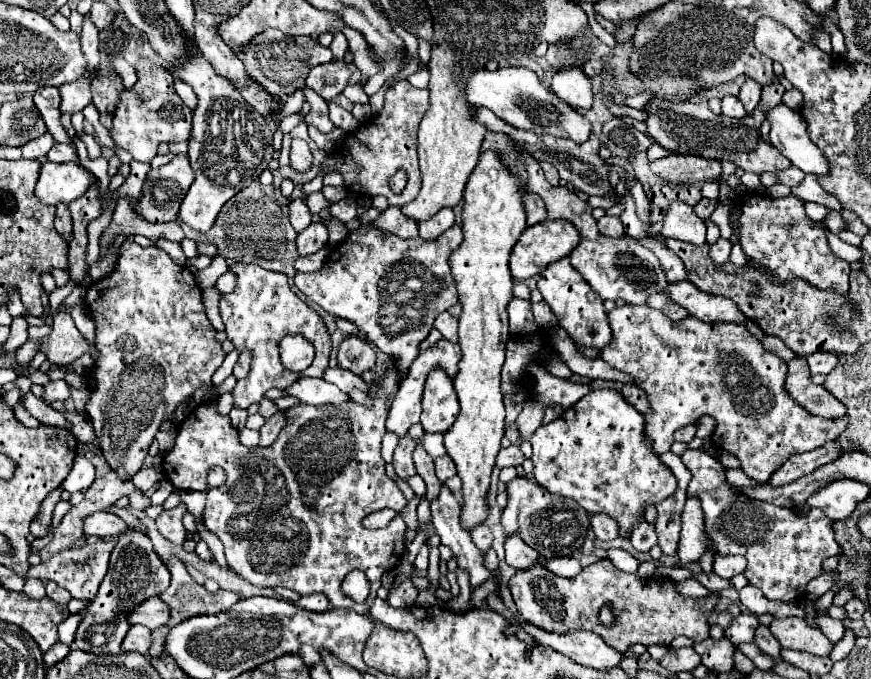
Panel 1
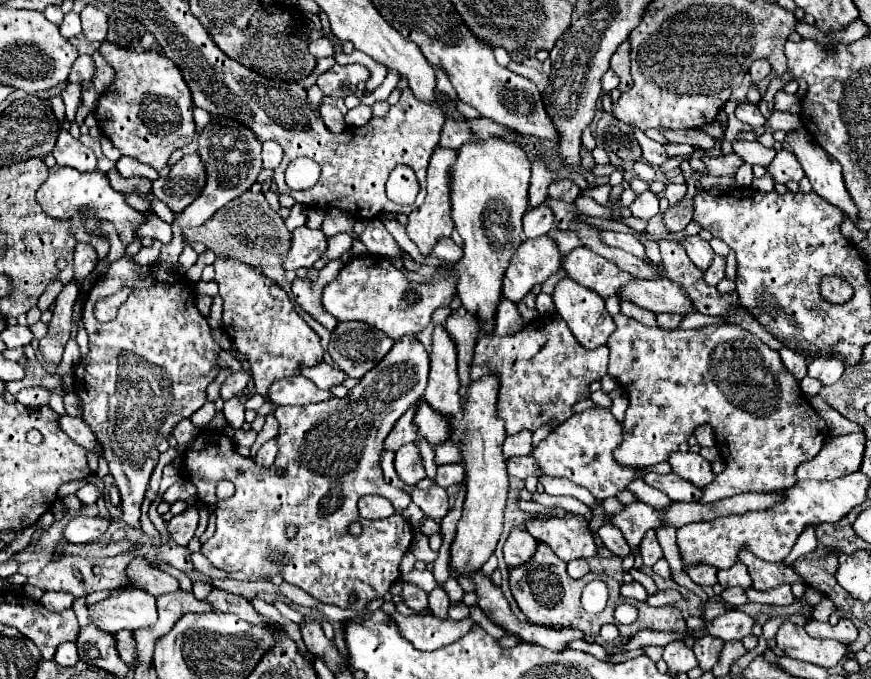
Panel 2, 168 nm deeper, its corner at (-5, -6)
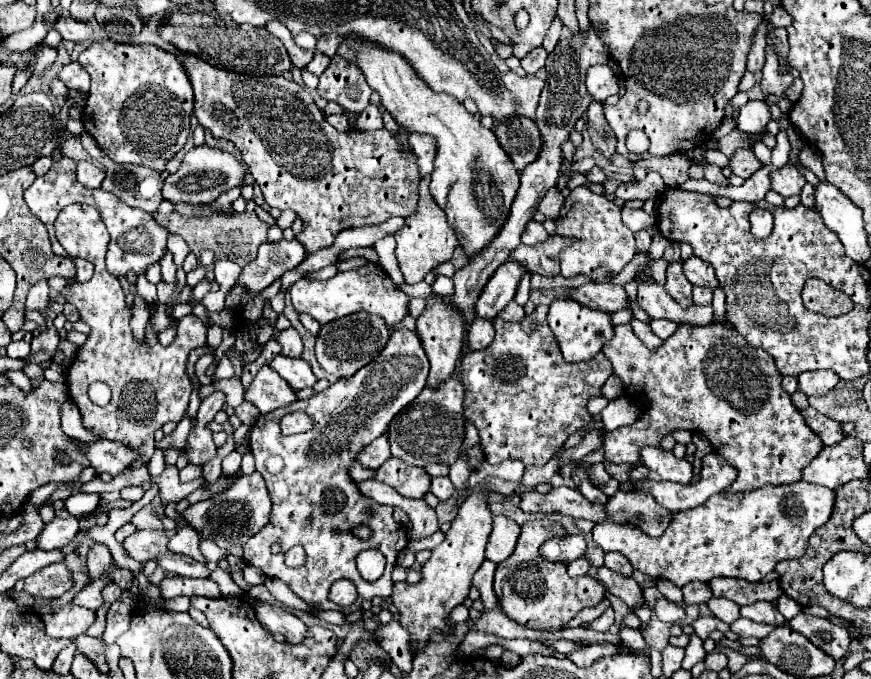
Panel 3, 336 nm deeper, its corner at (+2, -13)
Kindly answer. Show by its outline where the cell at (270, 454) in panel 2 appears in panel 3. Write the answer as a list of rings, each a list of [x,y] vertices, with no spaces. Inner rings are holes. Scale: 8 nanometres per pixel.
[[[254,472],[250,476],[240,474],[236,478],[236,482],[222,494],[218,494],[210,500],[204,500],[204,502],[190,504],[182,516],[184,516],[186,524],[192,526],[202,538],[228,550],[236,544],[244,546],[250,536],[260,532],[268,524],[270,510],[272,510],[272,504],[270,504],[270,496],[268,496],[264,478],[258,472]]]

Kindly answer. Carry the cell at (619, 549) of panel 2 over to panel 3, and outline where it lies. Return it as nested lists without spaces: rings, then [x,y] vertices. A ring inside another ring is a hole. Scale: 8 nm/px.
[[[608,552],[604,566],[618,572],[618,574],[622,574],[622,576],[632,576],[632,570],[634,570],[632,564],[628,562],[628,558],[620,556],[620,552]]]

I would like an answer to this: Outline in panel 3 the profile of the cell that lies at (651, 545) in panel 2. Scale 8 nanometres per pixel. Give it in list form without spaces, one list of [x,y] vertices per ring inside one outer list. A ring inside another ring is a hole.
[[[798,480],[780,486],[768,484],[742,494],[716,494],[698,508],[676,512],[670,528],[666,528],[660,538],[650,538],[638,528],[612,522],[596,524],[592,536],[604,552],[624,554],[634,570],[652,578],[670,580],[676,586],[684,586],[692,580],[710,582],[716,576],[760,582],[780,560],[804,556],[808,538],[816,528],[828,522],[832,506],[832,490]]]

